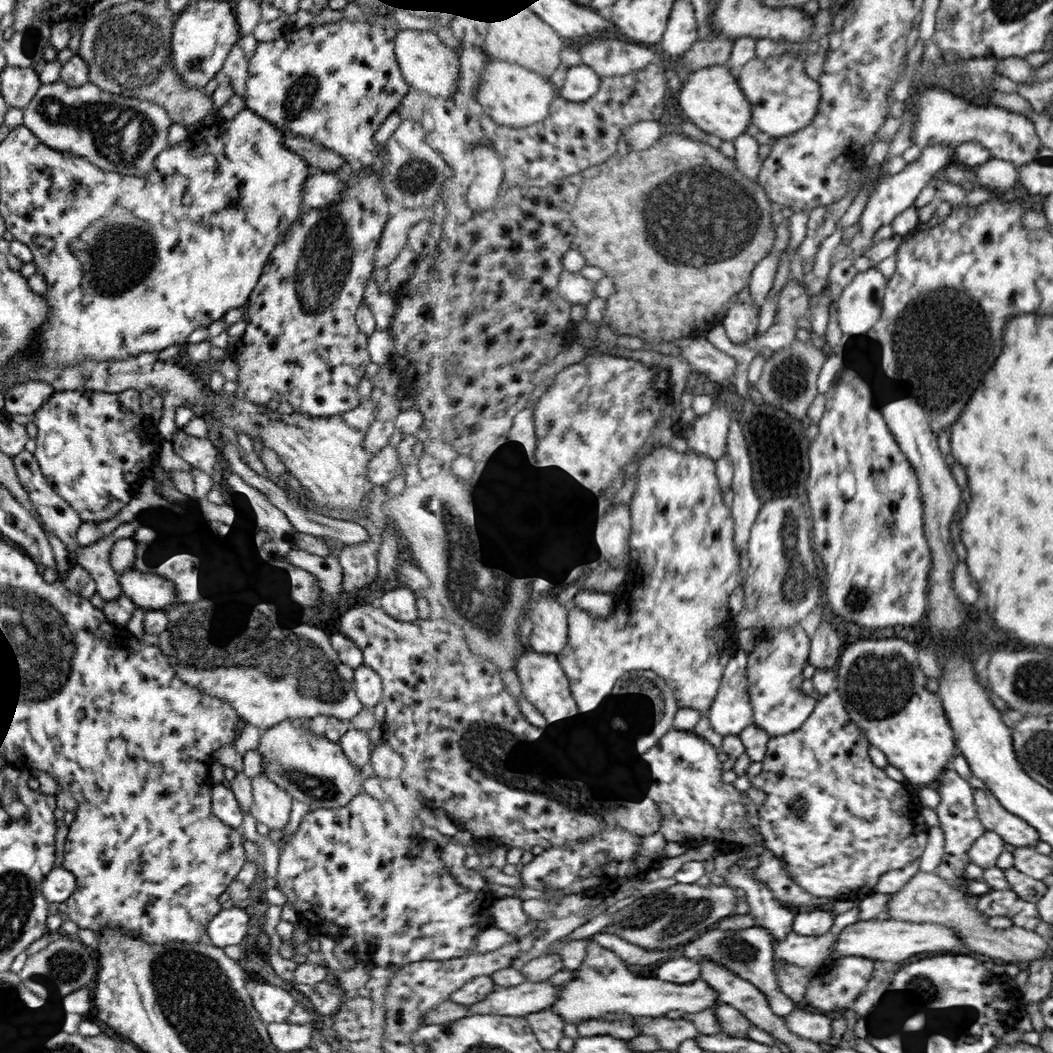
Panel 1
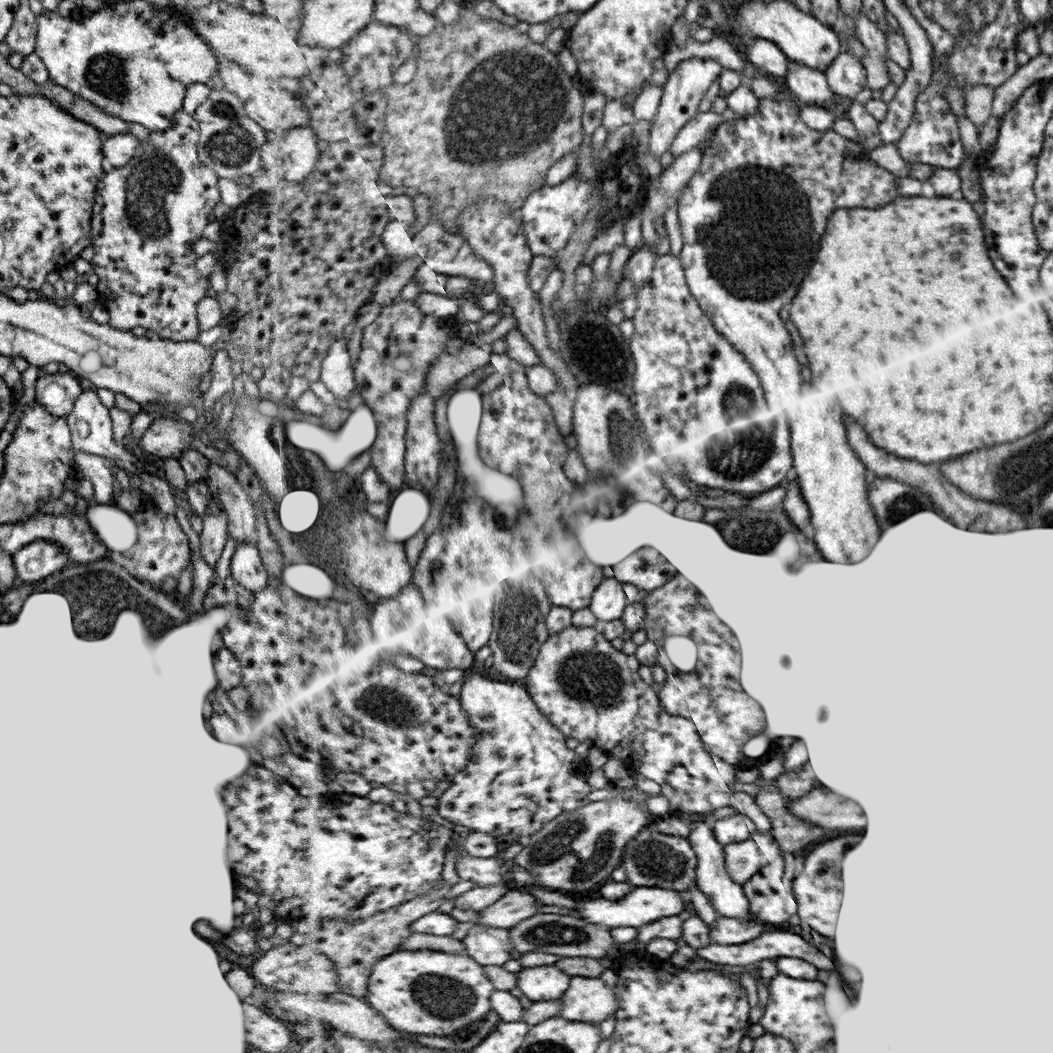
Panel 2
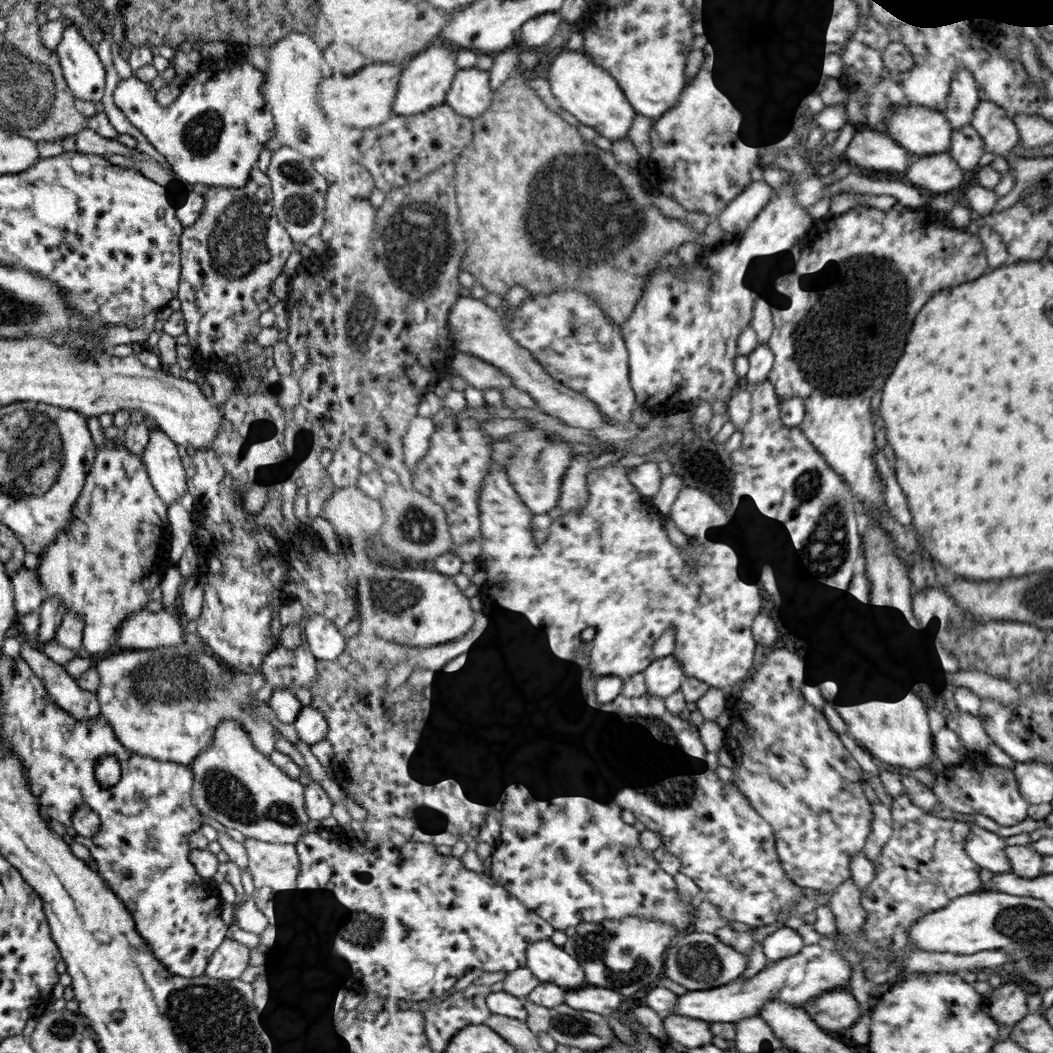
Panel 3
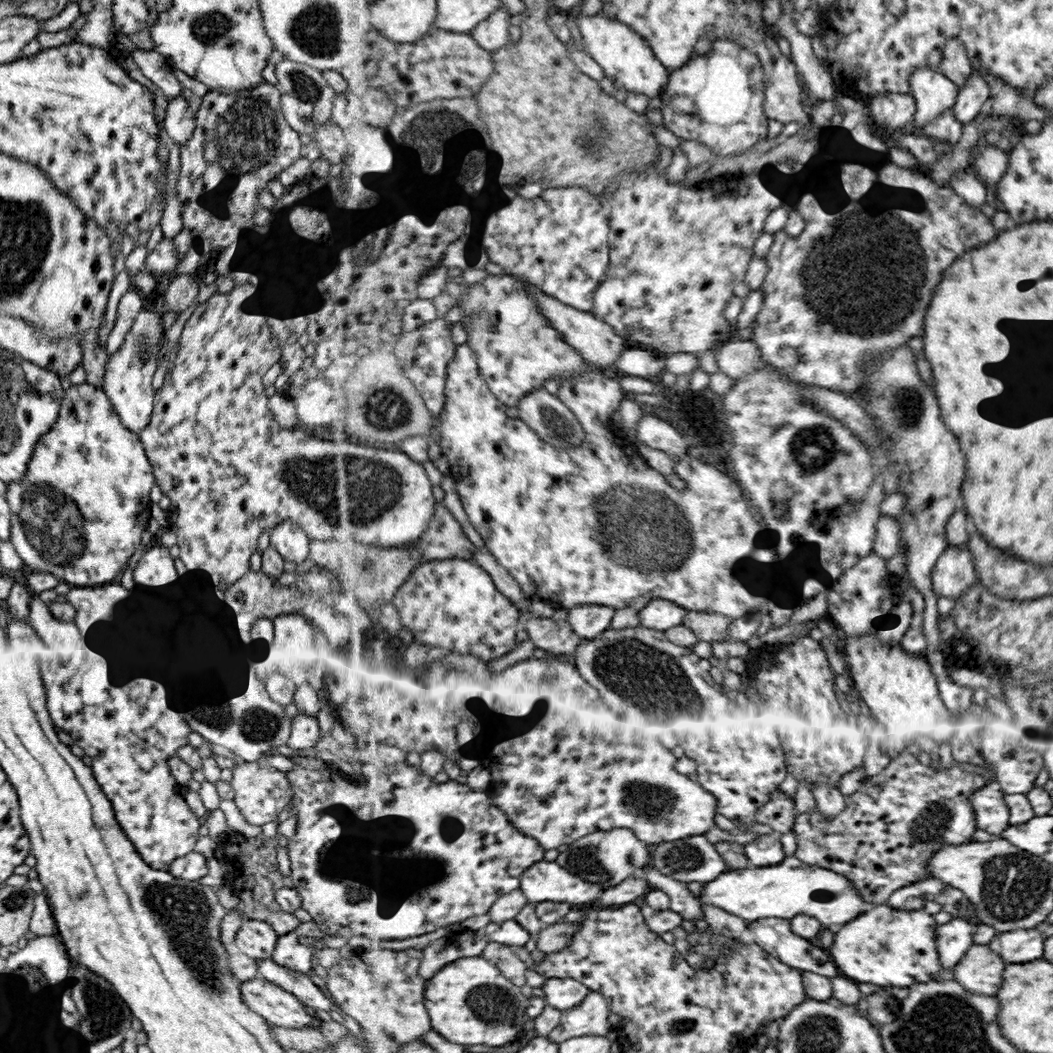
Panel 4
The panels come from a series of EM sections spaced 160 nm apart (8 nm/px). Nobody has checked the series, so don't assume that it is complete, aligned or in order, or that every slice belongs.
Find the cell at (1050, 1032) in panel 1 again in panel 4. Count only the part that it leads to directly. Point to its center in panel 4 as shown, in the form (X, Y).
(981, 971)

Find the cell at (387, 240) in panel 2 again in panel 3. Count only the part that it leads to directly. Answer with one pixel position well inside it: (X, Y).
(479, 331)

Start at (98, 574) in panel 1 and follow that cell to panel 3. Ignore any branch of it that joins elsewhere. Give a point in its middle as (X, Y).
(27, 595)

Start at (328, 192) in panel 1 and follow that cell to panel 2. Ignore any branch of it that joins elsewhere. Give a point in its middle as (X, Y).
(116, 149)

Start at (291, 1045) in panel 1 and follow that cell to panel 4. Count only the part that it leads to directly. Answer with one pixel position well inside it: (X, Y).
(292, 952)

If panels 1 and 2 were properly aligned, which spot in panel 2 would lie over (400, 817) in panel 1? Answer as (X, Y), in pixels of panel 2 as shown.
(307, 782)

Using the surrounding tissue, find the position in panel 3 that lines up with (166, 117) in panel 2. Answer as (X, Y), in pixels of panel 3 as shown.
(246, 178)

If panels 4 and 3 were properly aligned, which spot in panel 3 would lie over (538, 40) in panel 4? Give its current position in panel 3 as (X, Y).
(509, 103)

